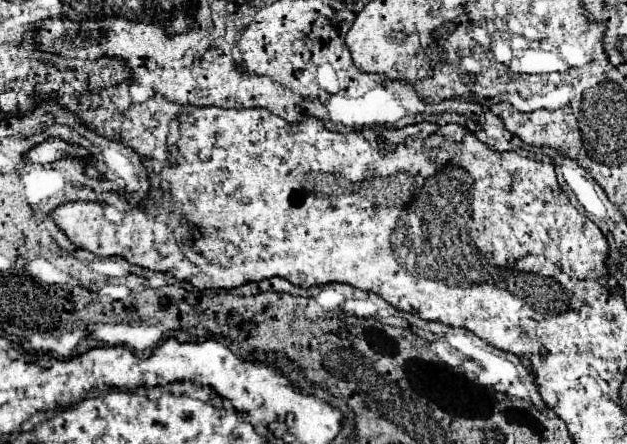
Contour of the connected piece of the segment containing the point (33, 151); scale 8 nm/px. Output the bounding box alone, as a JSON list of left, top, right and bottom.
[24,136,104,180]

